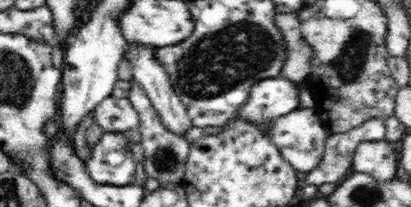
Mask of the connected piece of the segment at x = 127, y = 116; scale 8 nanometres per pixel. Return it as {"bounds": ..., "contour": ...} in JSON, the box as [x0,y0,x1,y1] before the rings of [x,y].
{"bounds":[95,95,139,132],"contour":[[[112,95],[105,98],[95,108],[95,122],[103,128],[103,132],[124,132],[130,130],[134,126],[139,126],[139,114],[136,109],[131,105],[128,98],[116,98]]]}

